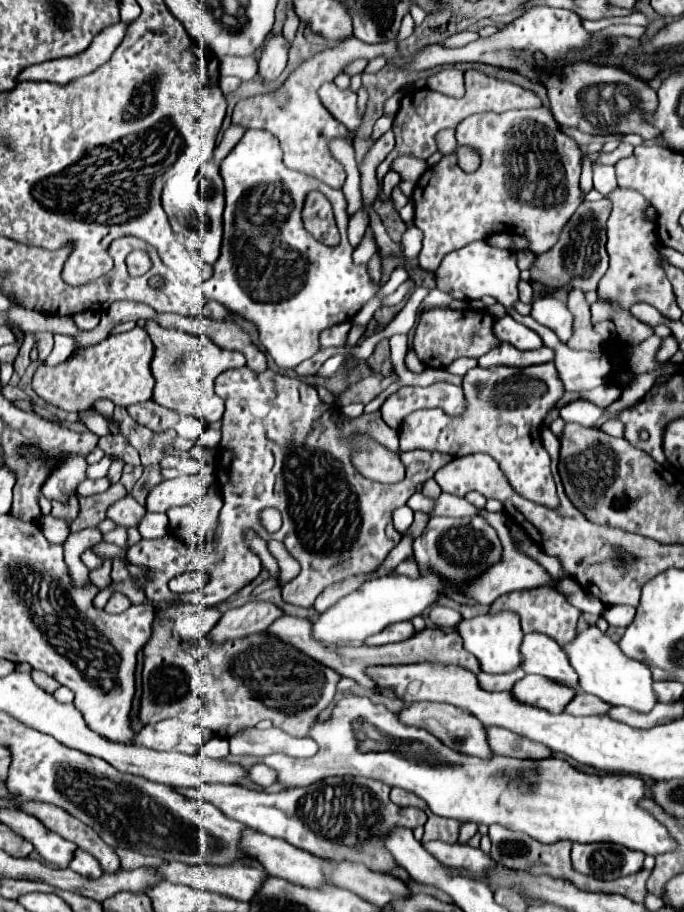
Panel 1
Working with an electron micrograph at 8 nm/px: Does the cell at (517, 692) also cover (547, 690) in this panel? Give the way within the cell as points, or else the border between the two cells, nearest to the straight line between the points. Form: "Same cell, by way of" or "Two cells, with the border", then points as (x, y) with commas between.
Same cell, by way of (532, 693)

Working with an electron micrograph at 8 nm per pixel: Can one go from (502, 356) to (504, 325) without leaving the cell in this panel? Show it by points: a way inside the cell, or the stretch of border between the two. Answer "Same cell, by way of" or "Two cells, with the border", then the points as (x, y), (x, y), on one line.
Two cells, with the border (501, 341), (509, 342), (510, 344), (512, 344), (512, 346), (515, 346), (516, 348), (519, 348), (523, 351), (539, 350), (542, 349), (544, 346)

